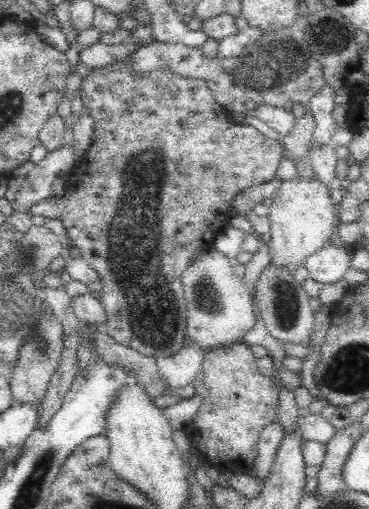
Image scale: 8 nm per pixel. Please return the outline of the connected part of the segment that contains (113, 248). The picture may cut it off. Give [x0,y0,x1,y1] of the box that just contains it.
[29,58,283,359]

